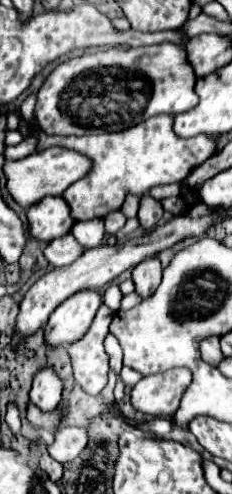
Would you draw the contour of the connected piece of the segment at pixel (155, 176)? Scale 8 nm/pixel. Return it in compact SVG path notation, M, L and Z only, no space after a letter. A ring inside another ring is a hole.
M17 109L19 117L19 133L23 139L35 137L37 149L45 151L49 147L65 147L85 155L91 161L91 171L75 181L69 189L65 189L63 199L69 203L73 221L89 221L93 217L107 217L109 213L121 209L127 195L145 195L155 185L177 183L189 175L193 167L199 167L207 161L215 151L215 141L207 135L197 135L191 139L181 139L173 133L173 115L157 115L147 119L135 127L115 133L101 133L101 135L47 135L37 121L25 121L21 111Z

